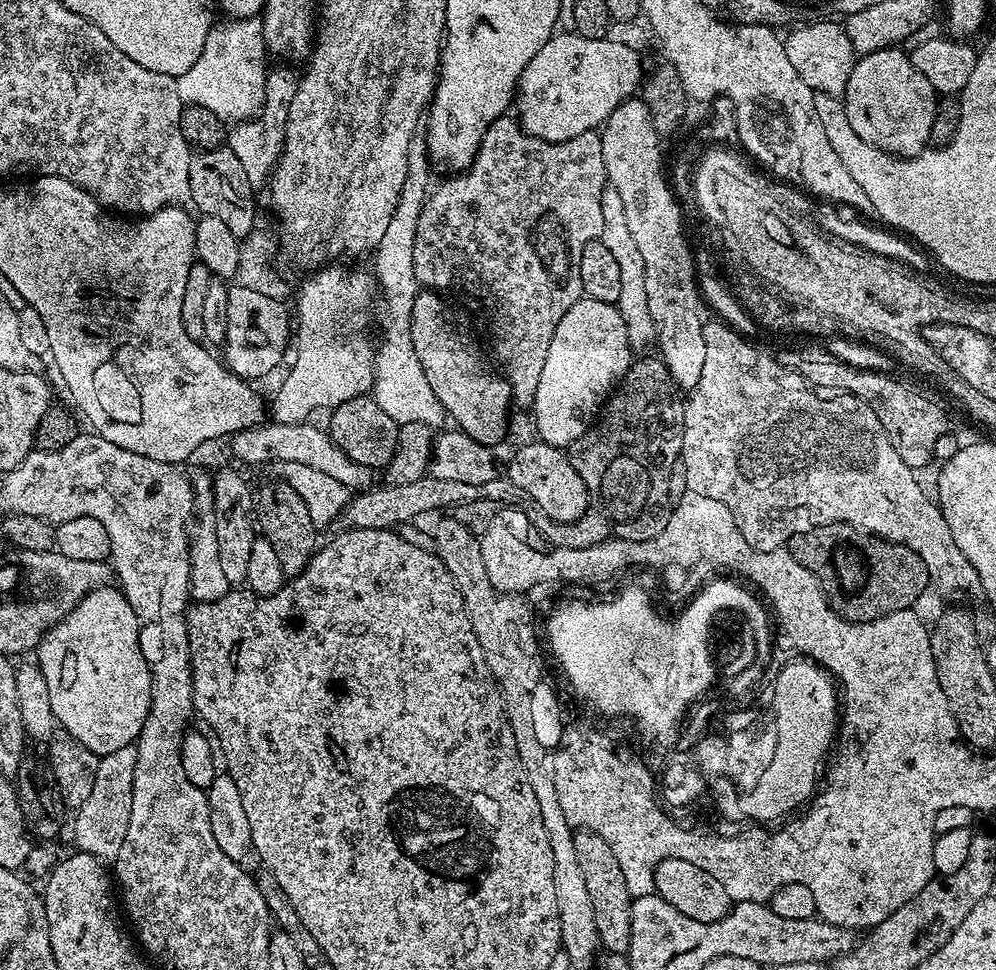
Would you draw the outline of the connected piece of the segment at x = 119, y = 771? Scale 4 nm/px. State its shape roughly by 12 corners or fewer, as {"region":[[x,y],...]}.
{"region":[[136,749],[100,757],[78,810],[79,851],[115,861],[130,818]]}

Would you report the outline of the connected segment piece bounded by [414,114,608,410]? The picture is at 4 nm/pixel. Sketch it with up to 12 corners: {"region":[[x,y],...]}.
{"region":[[511,115],[429,195],[414,278],[480,300],[531,409],[602,234],[600,132]]}

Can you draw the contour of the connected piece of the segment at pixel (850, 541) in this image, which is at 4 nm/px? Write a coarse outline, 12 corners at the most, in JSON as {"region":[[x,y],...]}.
{"region":[[848,524],[786,548],[841,614],[912,608],[930,588],[914,550]]}

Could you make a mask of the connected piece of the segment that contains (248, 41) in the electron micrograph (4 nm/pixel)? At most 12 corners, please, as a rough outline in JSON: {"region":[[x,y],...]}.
{"region":[[256,18],[213,26],[175,77],[181,105],[225,122],[264,101],[270,53]]}

